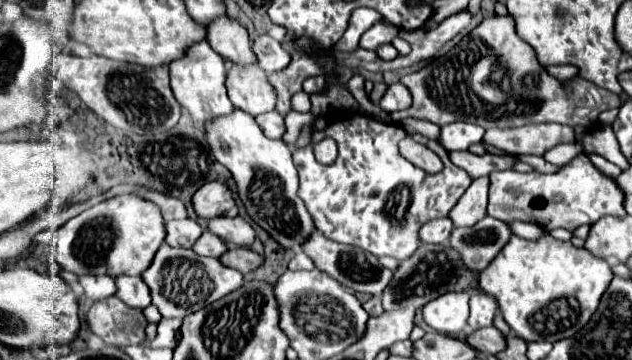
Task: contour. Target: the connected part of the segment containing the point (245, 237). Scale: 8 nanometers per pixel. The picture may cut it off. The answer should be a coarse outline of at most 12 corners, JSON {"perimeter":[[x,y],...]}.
{"perimeter":[[241,216],[211,218],[207,228],[233,246],[251,246],[255,230]]}

